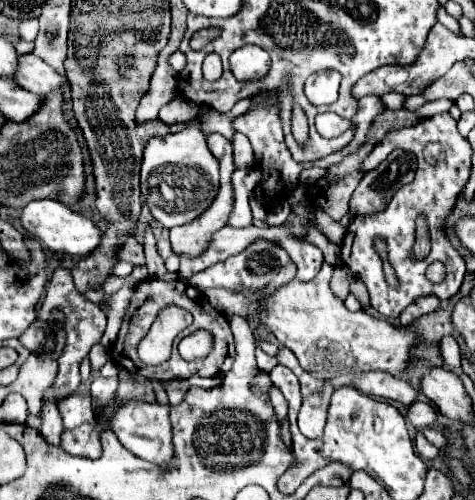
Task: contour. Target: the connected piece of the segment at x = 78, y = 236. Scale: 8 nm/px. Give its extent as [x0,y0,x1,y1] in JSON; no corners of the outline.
[20,199,100,255]

